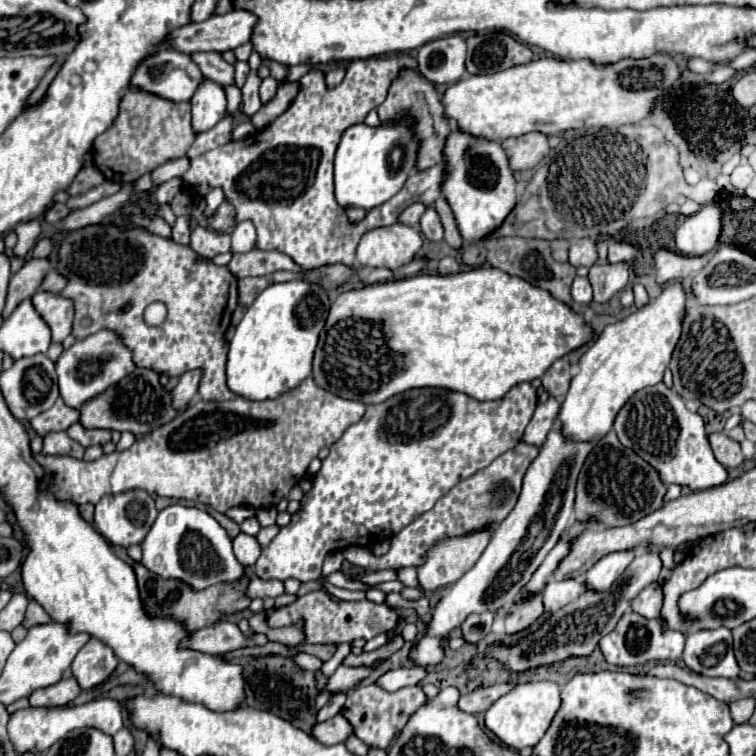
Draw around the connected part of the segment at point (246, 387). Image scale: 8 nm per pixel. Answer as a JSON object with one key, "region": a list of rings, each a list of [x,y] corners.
{"region":[[[291,280],[269,284],[255,302],[247,308],[243,320],[239,322],[231,342],[229,342],[229,358],[227,358],[227,386],[237,396],[245,396],[249,400],[263,400],[263,398],[279,398],[283,390],[293,390],[311,376],[311,362],[313,352],[319,340],[319,334],[325,326],[329,314],[329,296],[323,286],[307,280]]]}

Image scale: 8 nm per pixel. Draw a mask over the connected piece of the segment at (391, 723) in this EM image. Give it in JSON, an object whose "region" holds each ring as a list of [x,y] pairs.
{"region":[[[361,684],[357,690],[347,694],[347,702],[341,714],[355,726],[355,736],[359,736],[367,746],[389,748],[399,730],[407,724],[407,718],[425,702],[427,698],[419,686],[407,686],[397,692],[387,692],[377,684]]]}

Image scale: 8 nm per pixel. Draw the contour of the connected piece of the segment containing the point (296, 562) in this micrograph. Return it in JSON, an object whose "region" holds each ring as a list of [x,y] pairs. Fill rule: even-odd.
{"region":[[[521,382],[521,384],[517,384],[517,386],[513,386],[513,388],[511,388],[511,390],[509,390],[509,392],[507,392],[507,394],[505,394],[505,396],[503,396],[501,400],[493,400],[493,402],[479,402],[479,400],[475,400],[475,398],[471,398],[471,396],[467,396],[467,394],[461,394],[461,392],[451,392],[451,390],[445,390],[445,402],[449,404],[449,418],[445,418],[445,416],[441,416],[441,412],[443,412],[443,414],[447,412],[447,410],[445,410],[445,402],[441,402],[441,400],[443,400],[443,396],[431,396],[431,390],[435,390],[435,388],[425,388],[425,390],[427,390],[427,396],[425,396],[425,398],[423,398],[423,388],[413,388],[413,390],[407,390],[407,392],[401,392],[401,394],[395,394],[395,396],[391,396],[391,398],[389,398],[387,402],[381,402],[381,404],[377,404],[377,405],[372,404],[372,405],[366,406],[365,416],[363,416],[363,418],[361,418],[361,420],[359,420],[357,424],[353,424],[349,426],[349,428],[347,428],[347,432],[343,434],[343,438],[341,438],[341,440],[337,440],[337,442],[335,442],[335,444],[333,444],[333,446],[329,448],[329,456],[327,456],[327,458],[323,460],[323,464],[321,464],[321,470],[319,470],[319,472],[315,474],[315,478],[313,478],[313,486],[311,486],[311,490],[309,490],[309,492],[305,492],[305,496],[303,496],[303,500],[301,500],[301,506],[299,506],[299,510],[297,510],[297,512],[295,512],[295,514],[291,516],[291,522],[289,522],[289,524],[287,524],[285,528],[281,528],[281,532],[279,532],[279,534],[277,534],[277,536],[275,536],[275,538],[271,540],[271,544],[269,544],[267,548],[263,548],[263,550],[261,550],[261,556],[259,556],[259,560],[257,560],[257,564],[255,564],[255,572],[257,572],[257,576],[259,576],[259,578],[263,578],[263,580],[269,580],[269,578],[279,578],[279,580],[285,580],[285,578],[297,578],[299,582],[309,582],[309,580],[317,580],[317,578],[321,576],[321,566],[323,566],[323,558],[325,558],[325,556],[327,556],[327,554],[329,554],[331,550],[335,552],[335,550],[341,550],[341,548],[345,548],[345,544],[347,544],[345,540],[349,540],[349,546],[365,546],[365,548],[367,548],[367,546],[373,546],[373,544],[377,544],[377,542],[381,542],[381,540],[385,540],[385,532],[387,532],[387,538],[391,538],[393,534],[397,534],[399,530],[403,530],[403,528],[405,528],[405,526],[407,526],[409,522],[413,522],[413,518],[417,518],[419,514],[423,514],[423,512],[427,512],[427,510],[431,510],[431,508],[433,508],[433,504],[435,504],[435,502],[437,502],[437,500],[439,500],[441,496],[445,496],[445,494],[447,494],[447,492],[449,492],[449,490],[451,490],[451,488],[453,488],[455,484],[459,484],[461,480],[465,480],[465,478],[469,478],[469,476],[473,476],[475,472],[479,472],[479,470],[483,470],[485,466],[489,466],[489,464],[491,464],[491,462],[493,462],[493,460],[495,460],[497,456],[501,456],[503,452],[507,452],[507,450],[511,450],[511,448],[515,448],[515,446],[517,446],[517,444],[521,442],[521,436],[523,436],[523,430],[525,430],[525,426],[527,426],[527,422],[531,420],[531,416],[533,416],[533,412],[535,412],[535,406],[537,406],[537,392],[535,392],[535,388],[533,388],[533,386],[529,384],[529,382]],[[423,400],[433,400],[433,402],[435,402],[433,406],[437,406],[437,408],[439,408],[441,412],[439,412],[439,410],[435,412],[433,408],[423,408]],[[385,424],[387,424],[387,430],[389,430],[389,432],[393,432],[393,434],[395,434],[395,432],[401,432],[403,436],[401,436],[401,434],[399,434],[399,436],[387,436],[387,432],[385,432],[385,428],[383,428]]]}

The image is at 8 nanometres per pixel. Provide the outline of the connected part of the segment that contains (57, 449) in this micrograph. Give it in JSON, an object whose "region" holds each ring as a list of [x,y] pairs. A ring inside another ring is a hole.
{"region":[[[51,432],[47,438],[43,438],[43,454],[61,454],[61,456],[73,456],[83,458],[85,448],[79,446],[75,440],[67,436],[67,432]]]}

